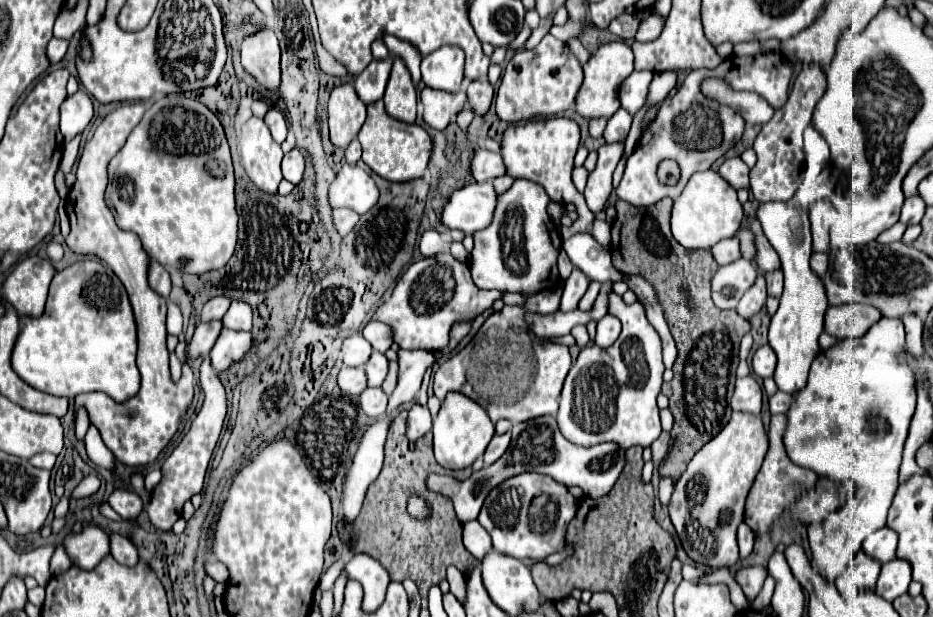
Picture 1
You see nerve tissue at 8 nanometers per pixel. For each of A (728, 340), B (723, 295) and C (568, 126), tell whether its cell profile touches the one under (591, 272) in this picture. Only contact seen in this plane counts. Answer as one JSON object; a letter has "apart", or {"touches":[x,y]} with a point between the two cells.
{"A":{"touches":[613,265]},"B":"apart","C":{"touches":[574,234]}}

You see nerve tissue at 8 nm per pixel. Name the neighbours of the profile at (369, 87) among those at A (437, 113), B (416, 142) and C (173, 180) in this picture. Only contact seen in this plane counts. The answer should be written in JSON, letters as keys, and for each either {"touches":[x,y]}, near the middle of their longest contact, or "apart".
{"A":"apart","B":{"touches":[373,101]},"C":"apart"}

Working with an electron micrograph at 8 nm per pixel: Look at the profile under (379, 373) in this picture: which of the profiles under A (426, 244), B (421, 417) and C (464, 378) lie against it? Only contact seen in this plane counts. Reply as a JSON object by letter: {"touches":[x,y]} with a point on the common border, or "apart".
{"A":"apart","B":"apart","C":"apart"}

